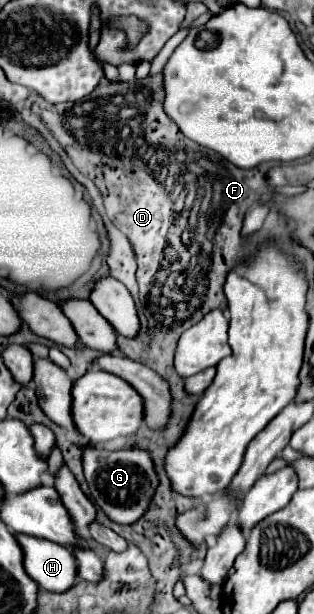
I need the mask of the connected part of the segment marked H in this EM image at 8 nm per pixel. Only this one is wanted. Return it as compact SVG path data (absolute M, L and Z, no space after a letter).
M16 535L22 549L22 563L26 573L46 591L66 591L76 583L76 563L66 547L56 547L48 539L32 539L30 535Z

